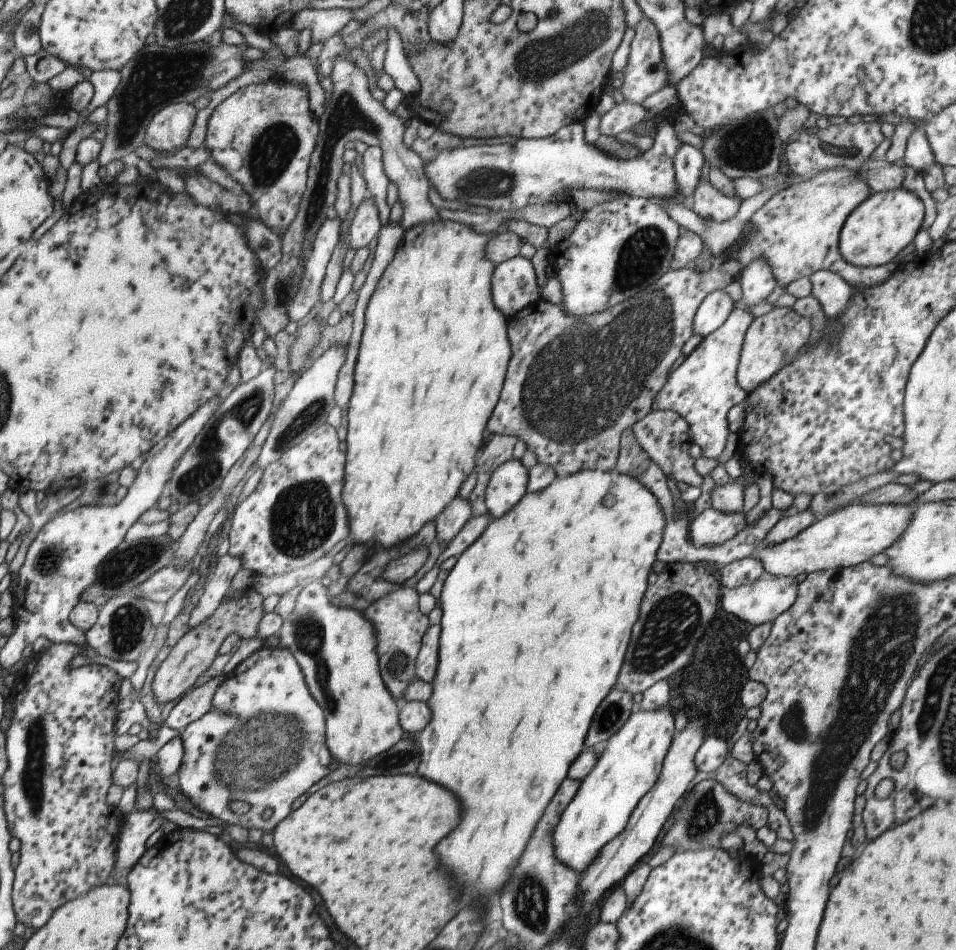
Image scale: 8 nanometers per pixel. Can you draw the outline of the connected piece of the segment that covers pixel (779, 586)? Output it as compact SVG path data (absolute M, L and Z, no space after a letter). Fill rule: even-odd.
M764 573L760 580L756 580L754 584L746 586L737 586L734 588L721 588L721 601L724 610L737 616L742 622L750 622L752 626L762 626L766 622L773 623L774 620L786 612L798 596L798 582L795 577L777 577L770 573Z

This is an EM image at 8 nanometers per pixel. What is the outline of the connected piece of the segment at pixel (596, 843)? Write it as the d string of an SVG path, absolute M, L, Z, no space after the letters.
M668 704L654 712L635 708L626 724L608 738L597 763L581 782L578 792L554 828L552 844L558 862L580 875L590 868L610 840L624 832L632 810L660 776L666 752L673 740L674 726L674 714Z

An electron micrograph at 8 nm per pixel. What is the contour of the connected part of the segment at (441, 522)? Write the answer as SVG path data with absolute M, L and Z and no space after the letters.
M456 496L445 510L442 510L435 519L436 532L438 532L438 540L442 544L449 542L464 528L464 524L470 520L472 516L472 506L468 502L468 498Z

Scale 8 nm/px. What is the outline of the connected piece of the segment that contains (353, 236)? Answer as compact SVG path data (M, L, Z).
M367 193L364 200L358 206L349 228L350 247L358 250L358 248L368 247L370 244L373 244L374 238L377 238L380 232L380 224L376 202Z

